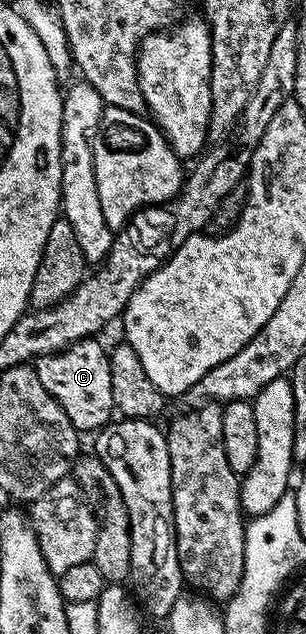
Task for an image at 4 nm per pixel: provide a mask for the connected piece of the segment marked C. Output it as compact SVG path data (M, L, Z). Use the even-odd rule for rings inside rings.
M99 339L78 341L59 353L35 358L33 364L37 379L41 379L45 391L49 391L49 395L61 403L75 429L98 431L112 420L116 408L113 403L113 387L109 383L109 353L106 348L103 350Z

